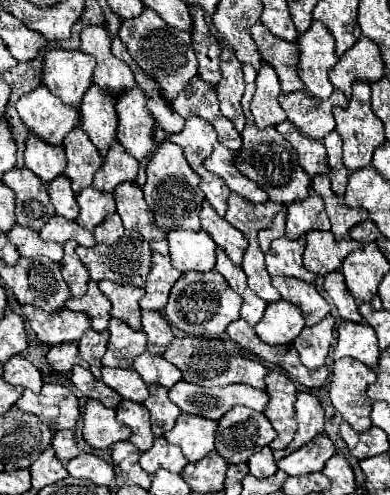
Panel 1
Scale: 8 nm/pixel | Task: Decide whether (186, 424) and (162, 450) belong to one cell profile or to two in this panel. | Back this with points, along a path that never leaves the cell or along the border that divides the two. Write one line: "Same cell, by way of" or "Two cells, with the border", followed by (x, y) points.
Two cells, with the border (164, 437), (171, 444), (179, 446), (179, 448), (183, 451), (185, 458), (188, 460), (188, 463)

